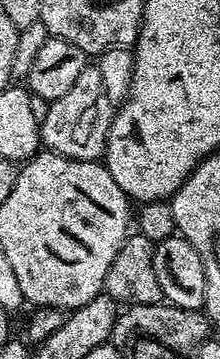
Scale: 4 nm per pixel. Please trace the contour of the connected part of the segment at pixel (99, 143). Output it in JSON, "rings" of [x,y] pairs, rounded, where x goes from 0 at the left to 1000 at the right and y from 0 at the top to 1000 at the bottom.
{"rings":[[[400,175],[282,273],[227,281],[209,329],[182,337],[182,398],[214,421],[341,446],[450,448],[491,404],[518,295],[464,231],[464,203],[432,175]]]}

